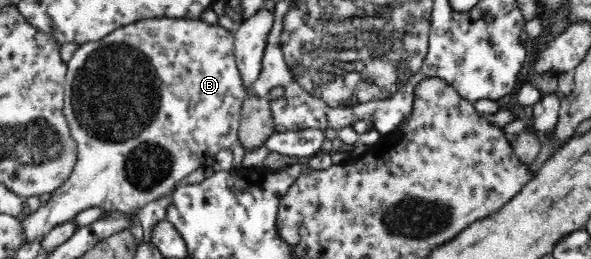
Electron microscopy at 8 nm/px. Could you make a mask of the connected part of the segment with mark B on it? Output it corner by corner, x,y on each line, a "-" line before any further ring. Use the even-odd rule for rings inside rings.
151,19
151,20
142,20
137,21
135,23
131,23
131,25
125,25
125,27
121,27
119,29
115,29
113,33
106,35
102,40
99,41
91,41
89,43
85,43
80,45
73,53
70,61
66,64
66,75
67,80
64,82
64,94
65,94
65,104
63,107
63,112
65,112
65,116
67,116
67,120
69,120
69,128
71,128
71,134
73,134
73,138
77,142
77,161
75,163
75,167
73,169
73,173
69,176
69,179
57,189
52,194
50,194
50,200
46,204
42,204
41,207
34,213
32,213
29,217
25,218
23,222
23,226
26,230
27,240
28,241
42,241
45,235
51,231
51,229
59,226
63,223
66,223
71,218
75,218
83,209
87,209
87,207
93,207
94,205
98,205
103,207
105,212
109,212
109,210
123,210
124,213
135,213
137,208
141,209
144,205
147,205
150,201
165,195
167,192
170,192
170,189
177,183
180,182
184,177
187,177
189,173
195,171
195,169
199,169
199,167
204,167
210,165
210,160
220,149
227,149
233,141
237,141
237,130
238,130
238,121
239,114
242,103
246,100
247,92
242,88
242,81
239,75
239,70
237,69
237,64
234,56
234,32
233,29
229,30
225,27
219,26
219,24
205,24
200,22
194,22
191,19

